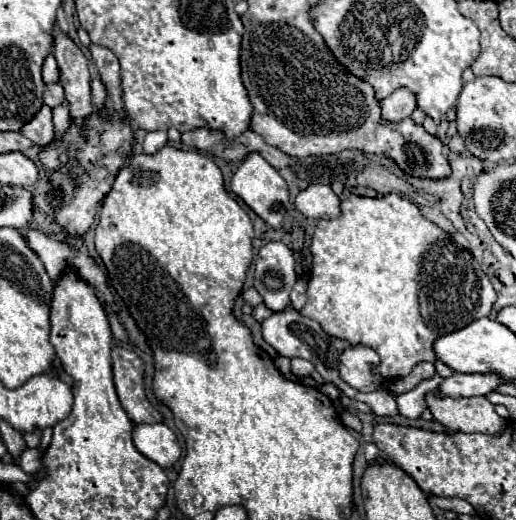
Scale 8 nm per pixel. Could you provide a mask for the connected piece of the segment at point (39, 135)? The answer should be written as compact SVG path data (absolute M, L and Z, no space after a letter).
M42 105L42 109L20 129L20 133L34 141L34 145L48 145L54 139L52 109L48 105Z

